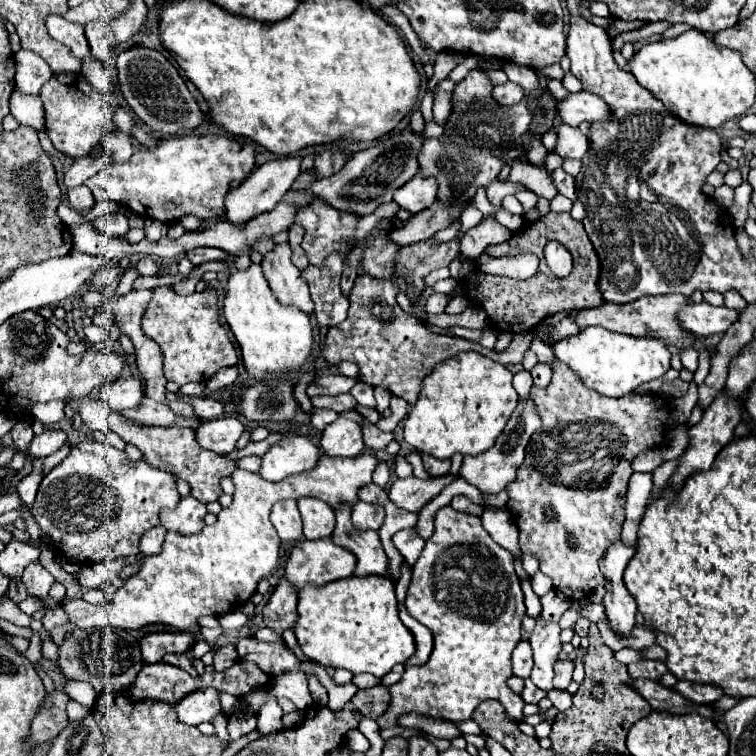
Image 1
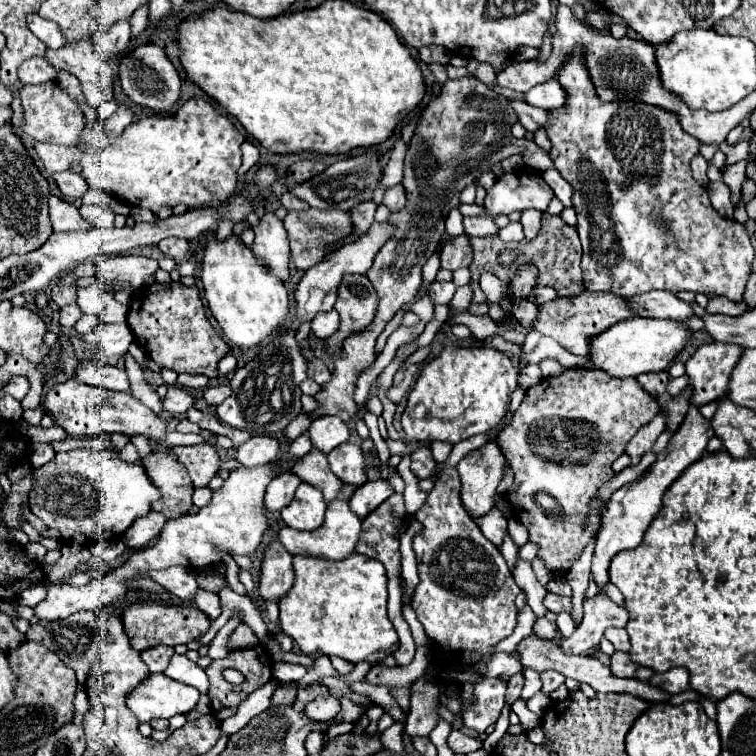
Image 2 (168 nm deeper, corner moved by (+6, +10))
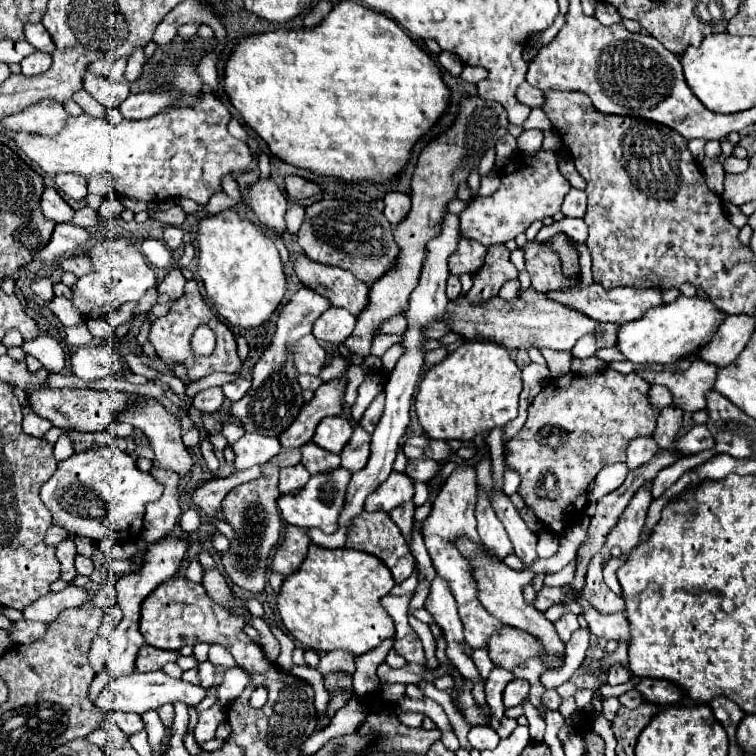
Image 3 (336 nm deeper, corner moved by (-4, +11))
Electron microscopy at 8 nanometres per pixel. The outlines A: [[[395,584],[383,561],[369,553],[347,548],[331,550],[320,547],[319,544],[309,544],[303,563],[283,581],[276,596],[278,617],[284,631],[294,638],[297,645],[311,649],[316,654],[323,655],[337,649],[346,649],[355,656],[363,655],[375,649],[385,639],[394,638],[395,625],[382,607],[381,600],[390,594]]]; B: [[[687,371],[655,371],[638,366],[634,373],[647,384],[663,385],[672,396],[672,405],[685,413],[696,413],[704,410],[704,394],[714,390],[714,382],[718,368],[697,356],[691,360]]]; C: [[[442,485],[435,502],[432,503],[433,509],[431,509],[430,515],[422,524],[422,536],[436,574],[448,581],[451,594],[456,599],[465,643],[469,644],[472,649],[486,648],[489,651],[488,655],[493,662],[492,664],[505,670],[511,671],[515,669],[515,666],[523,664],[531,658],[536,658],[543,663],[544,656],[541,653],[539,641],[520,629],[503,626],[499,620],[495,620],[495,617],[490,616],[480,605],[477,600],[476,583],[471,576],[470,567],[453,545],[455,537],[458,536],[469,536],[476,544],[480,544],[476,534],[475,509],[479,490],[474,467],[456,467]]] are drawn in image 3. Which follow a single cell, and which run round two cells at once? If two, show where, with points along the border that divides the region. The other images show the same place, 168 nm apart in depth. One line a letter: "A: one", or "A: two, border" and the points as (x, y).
A: one
B: one
C: two, border (504, 626), (501, 626), (490, 635), (487, 639), (487, 647)

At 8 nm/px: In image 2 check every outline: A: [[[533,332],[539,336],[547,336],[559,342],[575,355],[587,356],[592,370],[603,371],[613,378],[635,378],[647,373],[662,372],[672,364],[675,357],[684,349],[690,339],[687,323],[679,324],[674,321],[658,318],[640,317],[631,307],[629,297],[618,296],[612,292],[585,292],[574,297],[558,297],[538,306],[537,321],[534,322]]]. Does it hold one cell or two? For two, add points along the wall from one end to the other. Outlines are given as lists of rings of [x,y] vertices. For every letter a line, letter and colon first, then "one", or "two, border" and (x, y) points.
A: two, border (639, 317), (629, 317), (618, 321), (607, 329), (594, 334), (587, 340), (586, 355)

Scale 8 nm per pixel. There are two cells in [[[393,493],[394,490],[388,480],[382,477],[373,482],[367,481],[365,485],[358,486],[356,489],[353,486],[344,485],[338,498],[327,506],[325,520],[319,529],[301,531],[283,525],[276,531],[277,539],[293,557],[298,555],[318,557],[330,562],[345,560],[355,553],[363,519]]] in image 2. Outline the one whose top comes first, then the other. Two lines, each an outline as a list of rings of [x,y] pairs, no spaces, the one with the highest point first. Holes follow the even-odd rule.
[[[381,477],[373,482],[367,481],[365,485],[358,486],[350,495],[349,509],[363,521],[371,511],[377,509],[393,493],[394,490],[387,479]]]
[[[343,486],[338,498],[327,506],[325,520],[319,529],[301,531],[283,525],[276,531],[277,539],[293,557],[298,555],[318,557],[330,562],[341,561],[351,557],[351,554],[355,553],[362,529],[362,521],[349,509],[348,505],[350,495],[353,494],[354,490],[353,486]]]

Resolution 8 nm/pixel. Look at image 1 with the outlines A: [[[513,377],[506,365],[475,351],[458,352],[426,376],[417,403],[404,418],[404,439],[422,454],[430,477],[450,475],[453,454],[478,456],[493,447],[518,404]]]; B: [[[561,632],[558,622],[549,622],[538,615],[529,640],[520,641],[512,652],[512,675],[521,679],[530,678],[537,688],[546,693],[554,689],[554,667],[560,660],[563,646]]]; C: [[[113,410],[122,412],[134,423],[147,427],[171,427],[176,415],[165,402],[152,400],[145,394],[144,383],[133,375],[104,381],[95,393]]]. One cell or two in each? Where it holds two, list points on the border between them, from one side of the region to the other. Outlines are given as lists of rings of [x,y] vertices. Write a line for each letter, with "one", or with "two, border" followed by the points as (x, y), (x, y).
A: two, border (422, 454), (427, 453), (435, 457), (449, 459)
B: two, border (527, 641), (530, 643), (533, 661), (530, 677)
C: two, border (146, 395), (139, 401), (137, 406), (121, 411)

